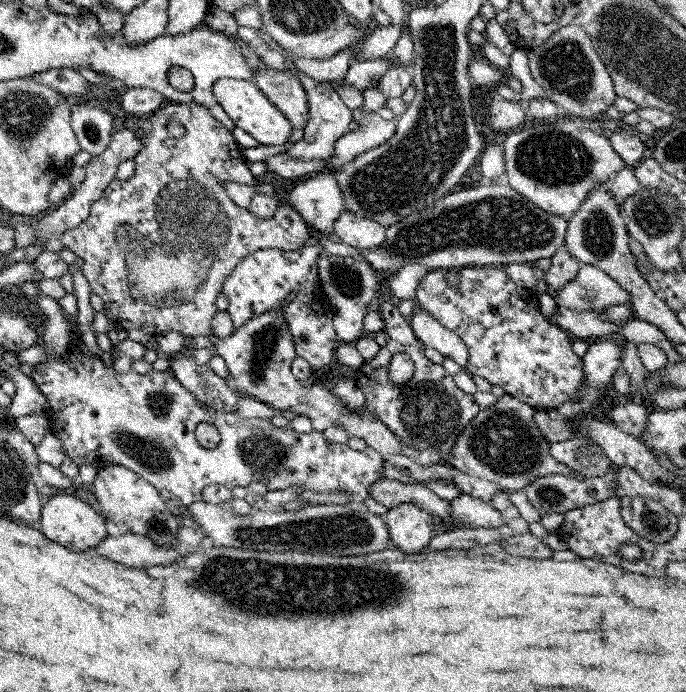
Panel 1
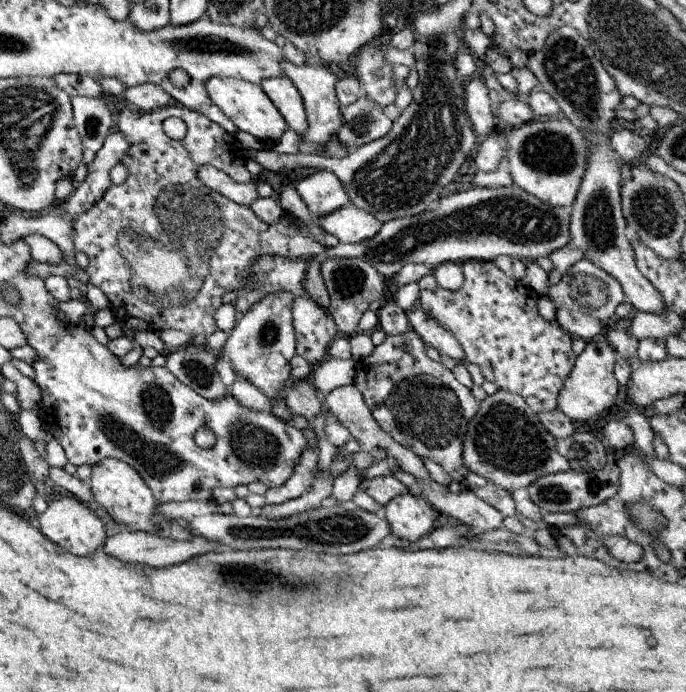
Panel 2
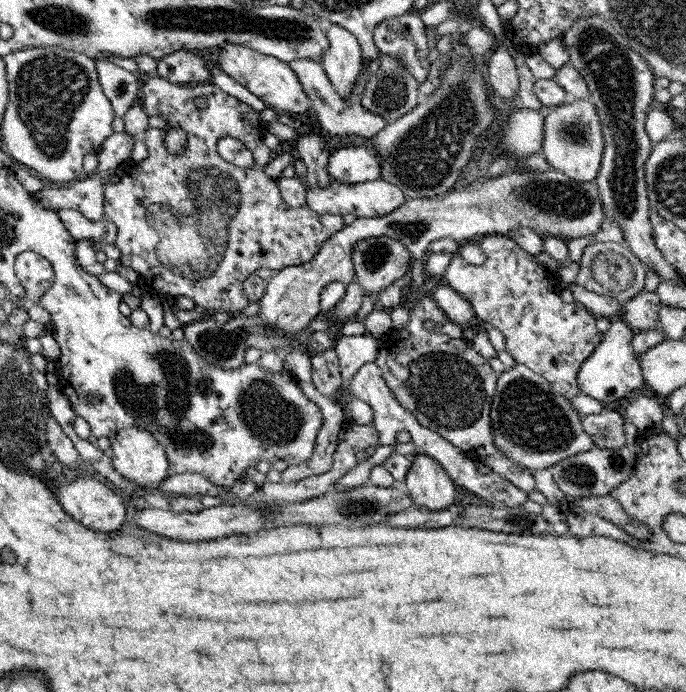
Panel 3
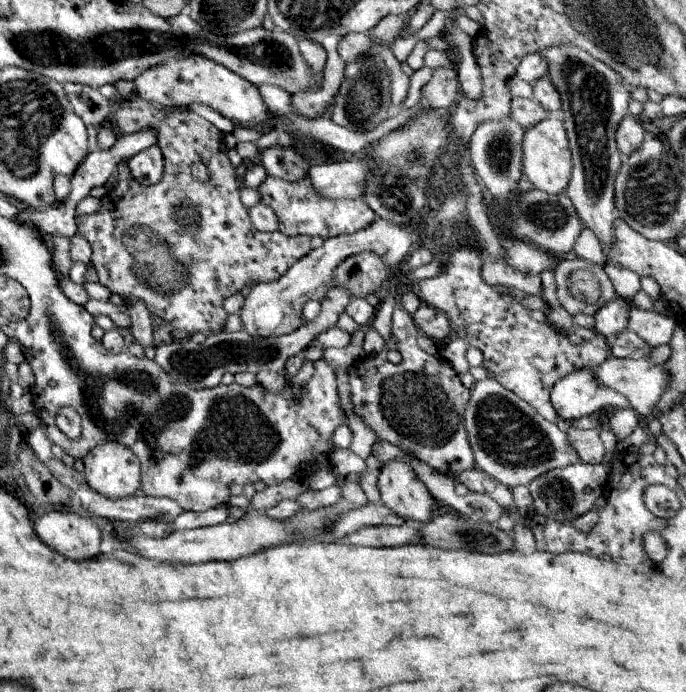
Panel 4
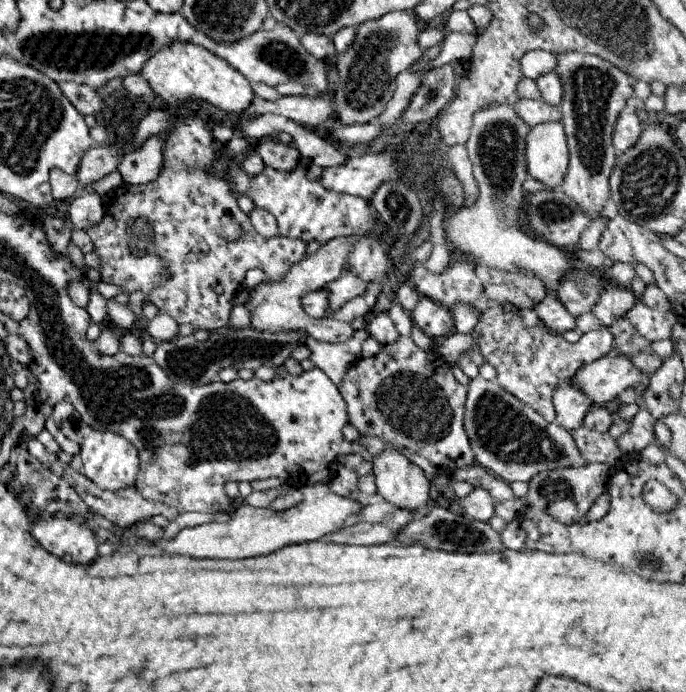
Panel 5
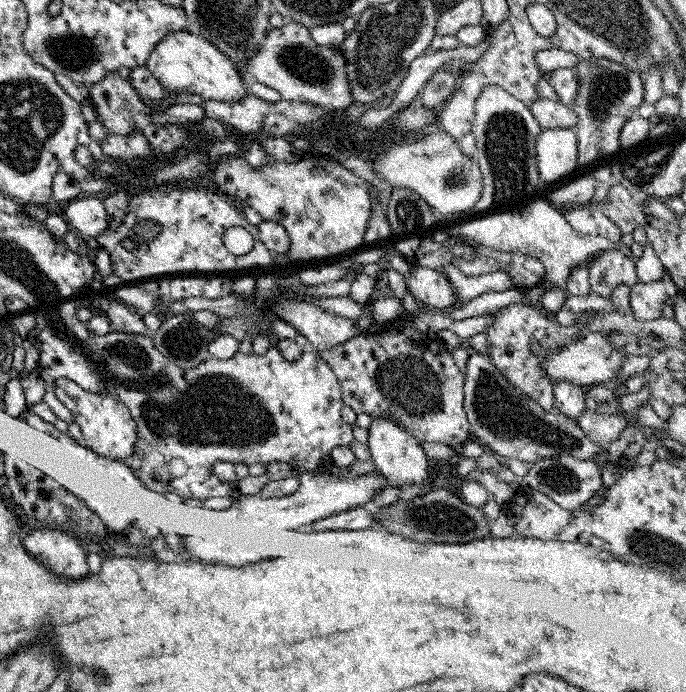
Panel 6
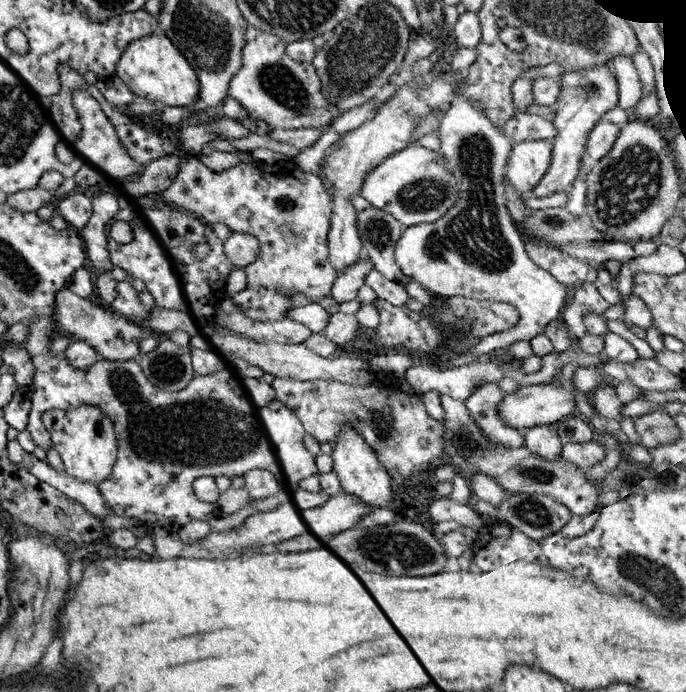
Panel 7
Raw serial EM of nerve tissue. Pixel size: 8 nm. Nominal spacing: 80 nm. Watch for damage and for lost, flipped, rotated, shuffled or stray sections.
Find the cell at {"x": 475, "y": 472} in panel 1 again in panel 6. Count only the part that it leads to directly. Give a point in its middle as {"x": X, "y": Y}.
{"x": 514, "y": 427}

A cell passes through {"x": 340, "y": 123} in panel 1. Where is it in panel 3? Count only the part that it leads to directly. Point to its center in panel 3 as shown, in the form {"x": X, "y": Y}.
{"x": 342, "y": 62}

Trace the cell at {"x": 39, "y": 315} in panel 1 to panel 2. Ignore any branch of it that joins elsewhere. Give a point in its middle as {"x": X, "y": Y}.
{"x": 4, "y": 331}

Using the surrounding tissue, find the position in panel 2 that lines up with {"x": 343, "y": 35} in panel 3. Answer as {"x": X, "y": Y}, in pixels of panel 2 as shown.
{"x": 314, "y": 56}

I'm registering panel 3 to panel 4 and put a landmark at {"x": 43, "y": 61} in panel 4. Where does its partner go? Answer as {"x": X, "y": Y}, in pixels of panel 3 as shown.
{"x": 72, "y": 36}

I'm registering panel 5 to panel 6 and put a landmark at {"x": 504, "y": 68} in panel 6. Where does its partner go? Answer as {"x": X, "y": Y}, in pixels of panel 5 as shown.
{"x": 494, "y": 73}

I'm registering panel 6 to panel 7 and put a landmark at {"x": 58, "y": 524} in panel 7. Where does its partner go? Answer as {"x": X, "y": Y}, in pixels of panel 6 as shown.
{"x": 69, "y": 523}

